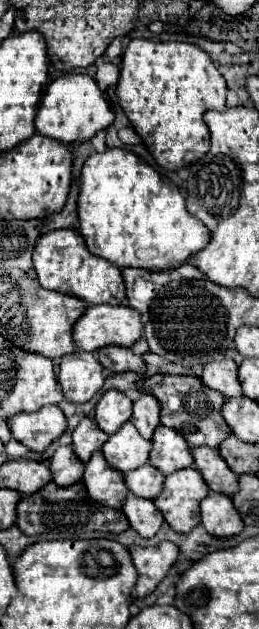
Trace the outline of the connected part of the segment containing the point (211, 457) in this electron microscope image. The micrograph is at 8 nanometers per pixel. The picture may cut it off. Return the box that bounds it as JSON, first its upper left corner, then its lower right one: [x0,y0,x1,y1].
[192,445,238,495]

